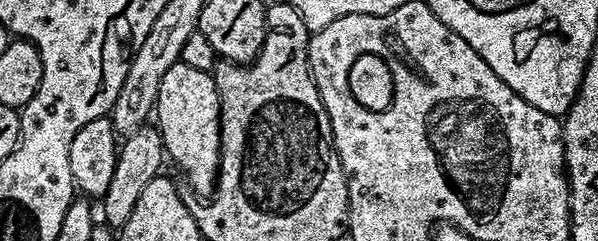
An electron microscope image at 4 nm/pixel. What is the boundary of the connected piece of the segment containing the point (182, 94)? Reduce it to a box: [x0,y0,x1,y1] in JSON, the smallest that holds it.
[154,63,220,198]

